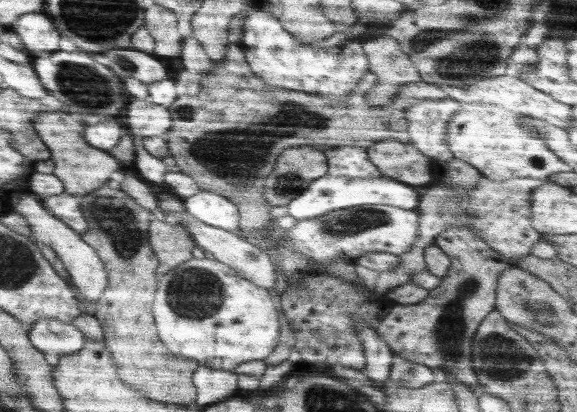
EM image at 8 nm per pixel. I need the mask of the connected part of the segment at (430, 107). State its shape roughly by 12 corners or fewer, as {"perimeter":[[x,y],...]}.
{"perimeter":[[454,99],[414,103],[406,111],[414,147],[436,161],[454,158],[446,127]]}

